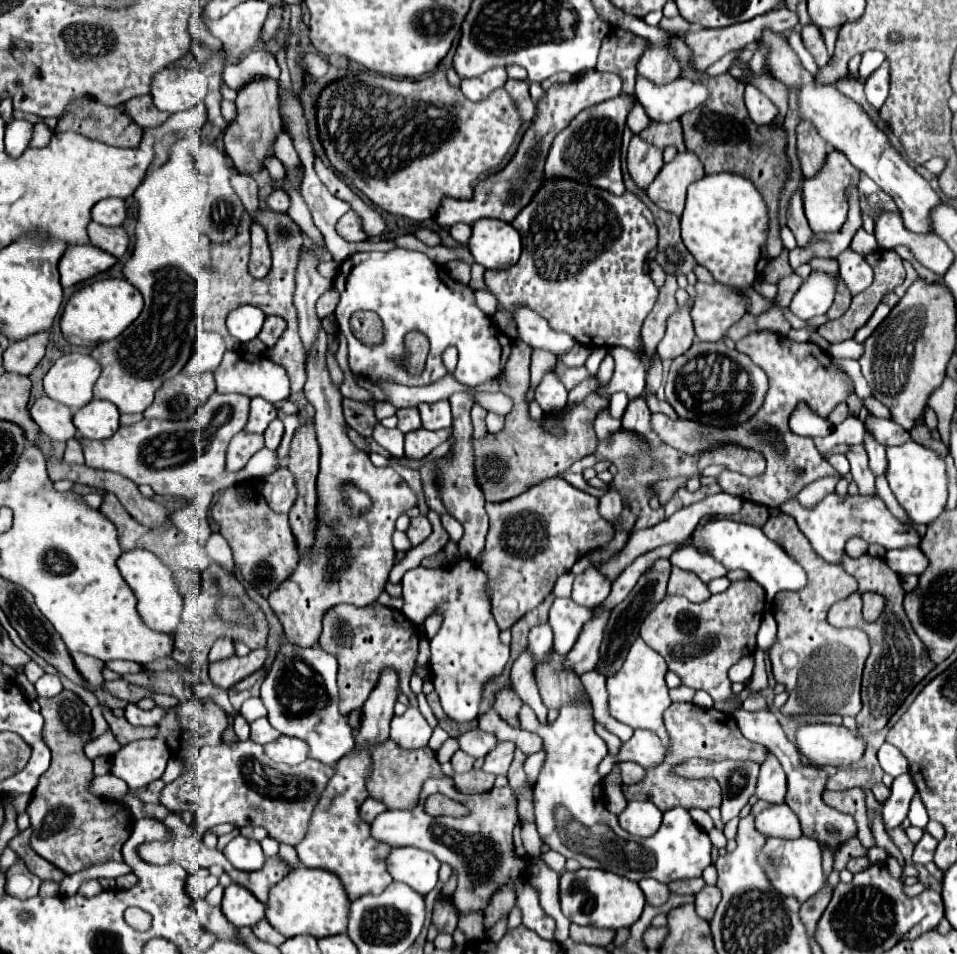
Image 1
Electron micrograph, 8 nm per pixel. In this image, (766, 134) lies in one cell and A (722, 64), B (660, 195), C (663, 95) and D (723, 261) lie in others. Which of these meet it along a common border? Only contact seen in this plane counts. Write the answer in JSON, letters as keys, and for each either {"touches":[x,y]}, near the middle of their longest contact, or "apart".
{"A":{"touches":[716,75]},"B":{"touches":[698,158]},"C":{"touches":[699,83]},"D":{"touches":[750,182]}}

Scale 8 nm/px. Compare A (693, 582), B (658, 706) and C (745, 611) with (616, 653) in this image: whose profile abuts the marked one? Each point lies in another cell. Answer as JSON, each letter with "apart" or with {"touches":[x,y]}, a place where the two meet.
{"A":{"touches":[667,580]},"B":{"touches":[625,658]},"C":{"touches":[648,613]}}

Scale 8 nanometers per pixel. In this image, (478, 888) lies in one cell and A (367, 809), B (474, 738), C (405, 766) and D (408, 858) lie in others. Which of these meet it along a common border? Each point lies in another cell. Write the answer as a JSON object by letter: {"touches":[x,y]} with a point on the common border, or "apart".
{"A":{"touches":[377,816]},"B":"apart","C":{"touches":[419,796]},"D":{"touches":[419,848]}}

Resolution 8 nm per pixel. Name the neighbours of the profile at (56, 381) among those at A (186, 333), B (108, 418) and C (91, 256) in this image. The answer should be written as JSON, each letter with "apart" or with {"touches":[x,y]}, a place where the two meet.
{"A":{"touches":[98,375]},"B":{"touches":[83,406]},"C":"apart"}

